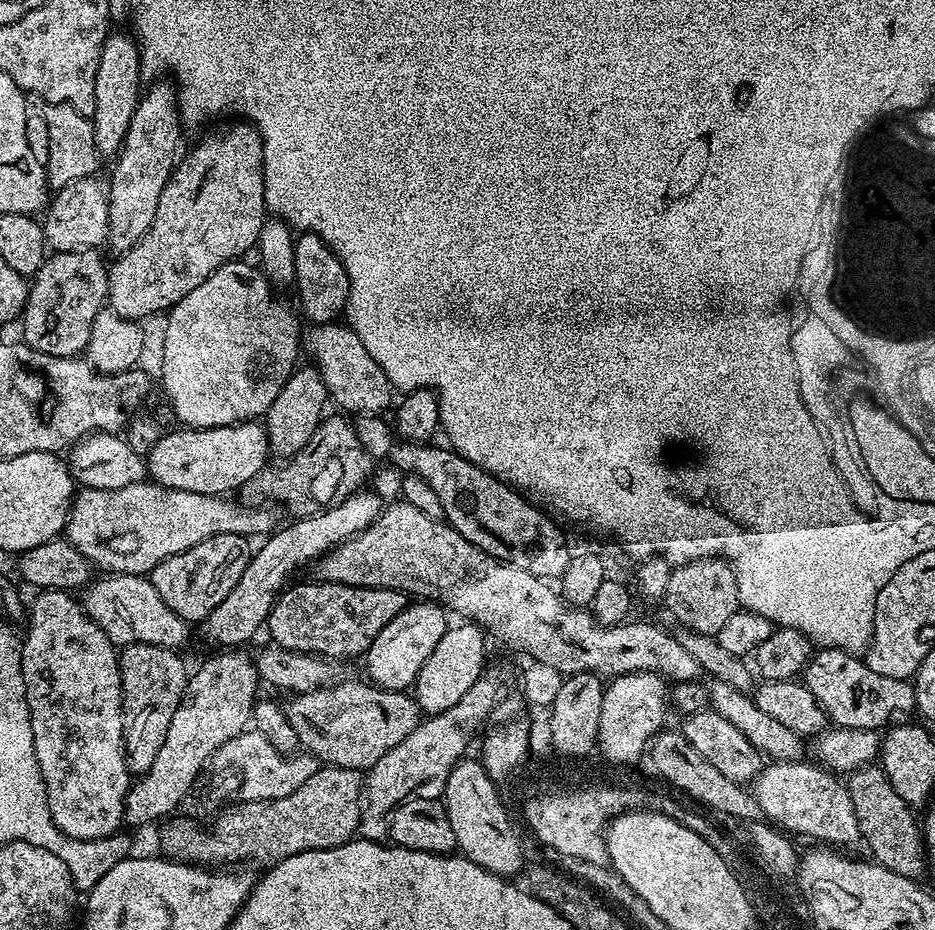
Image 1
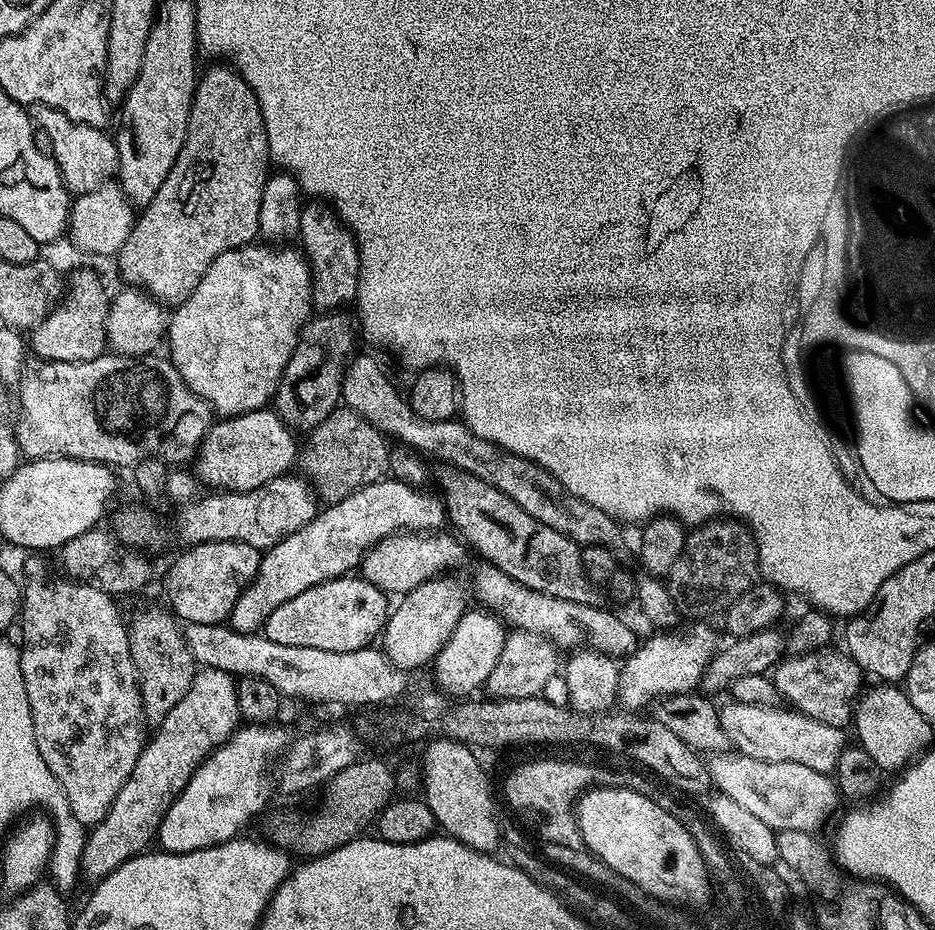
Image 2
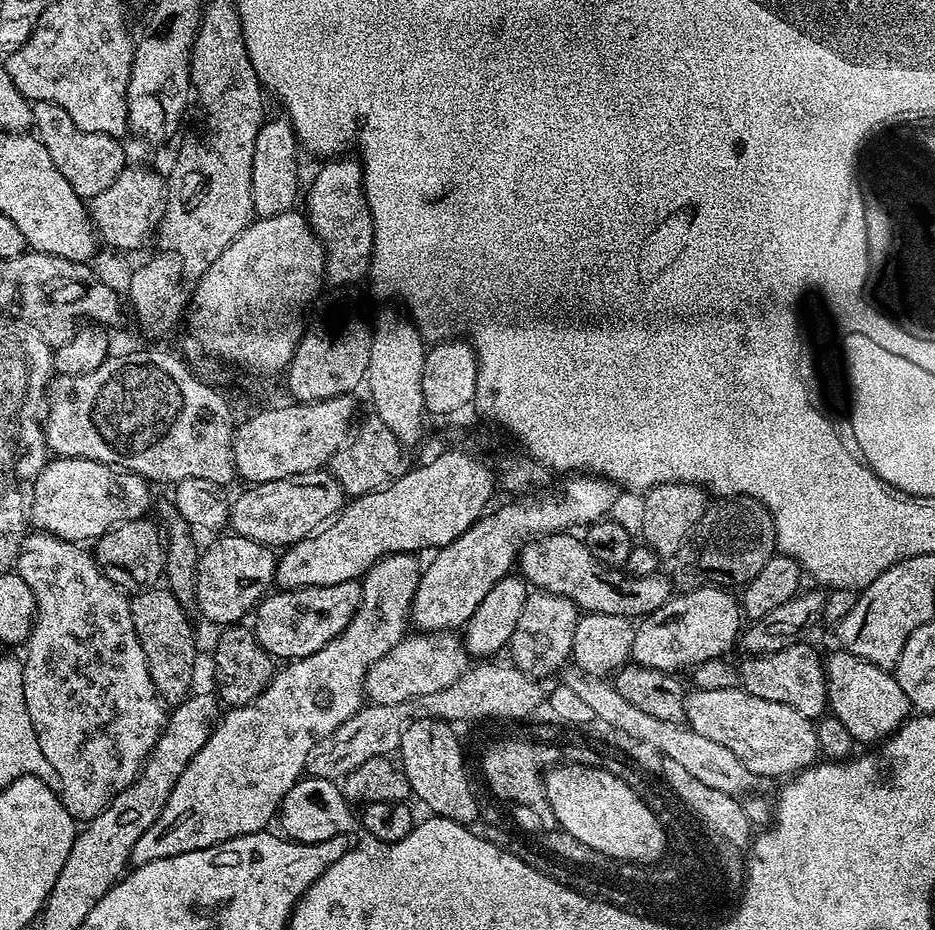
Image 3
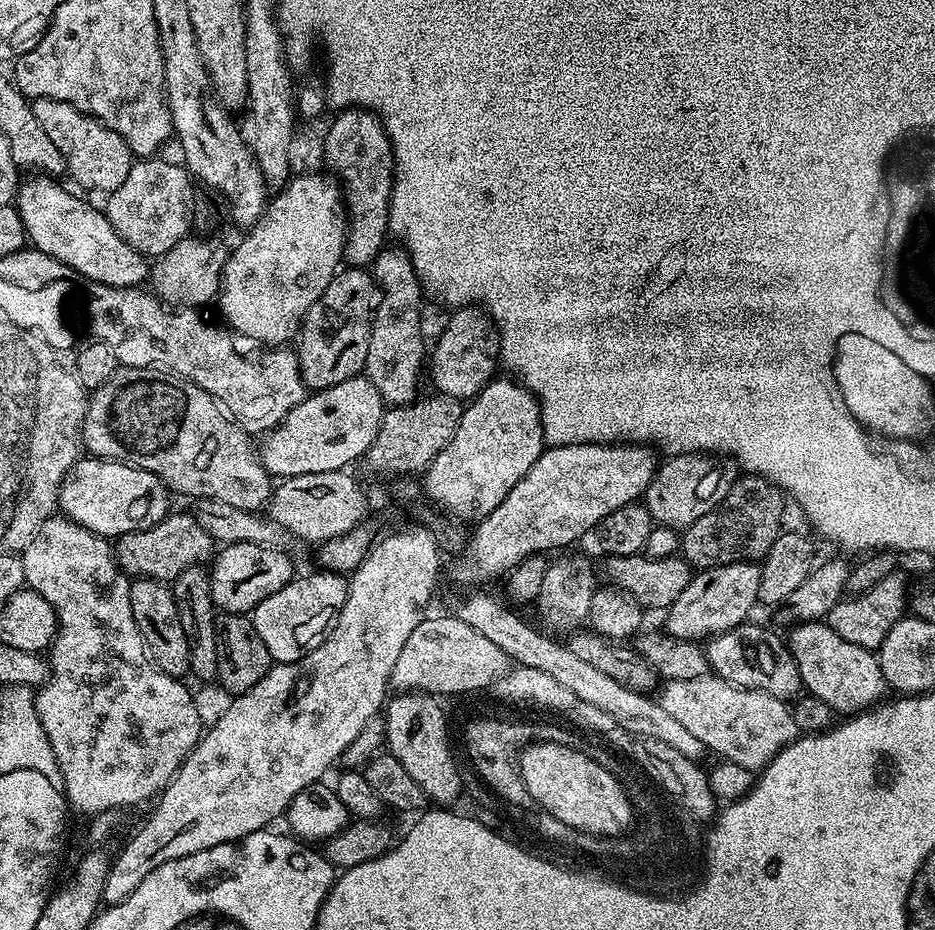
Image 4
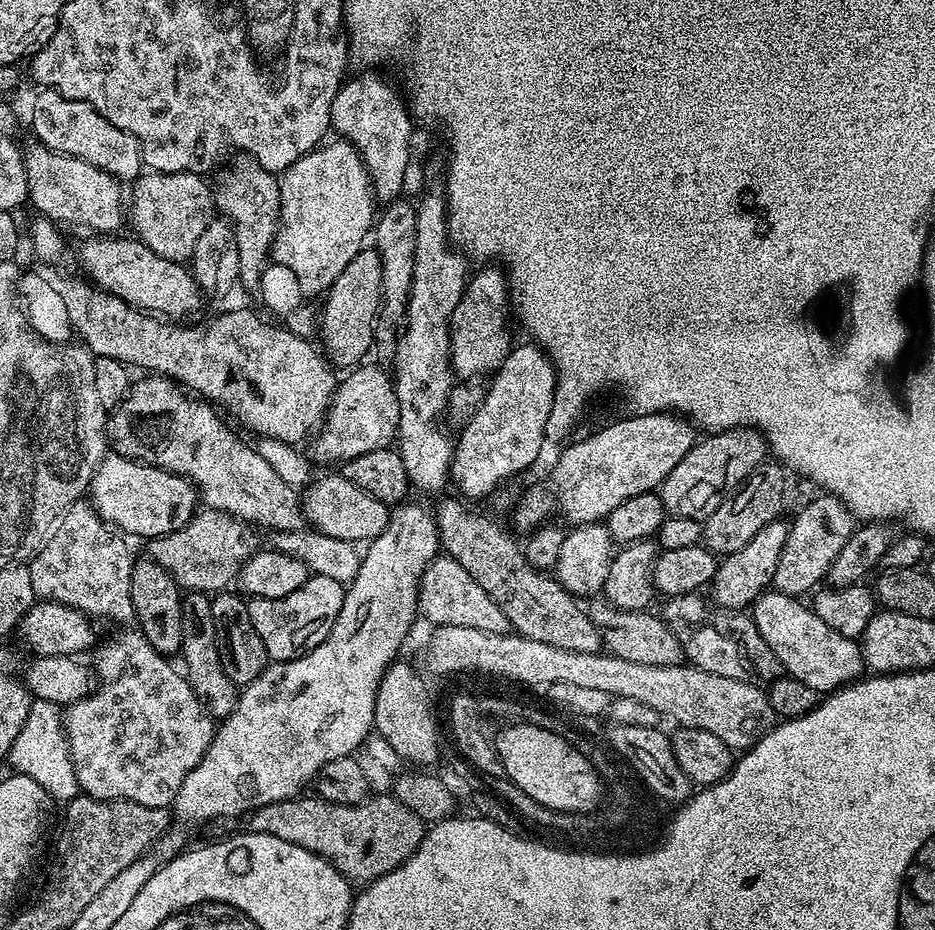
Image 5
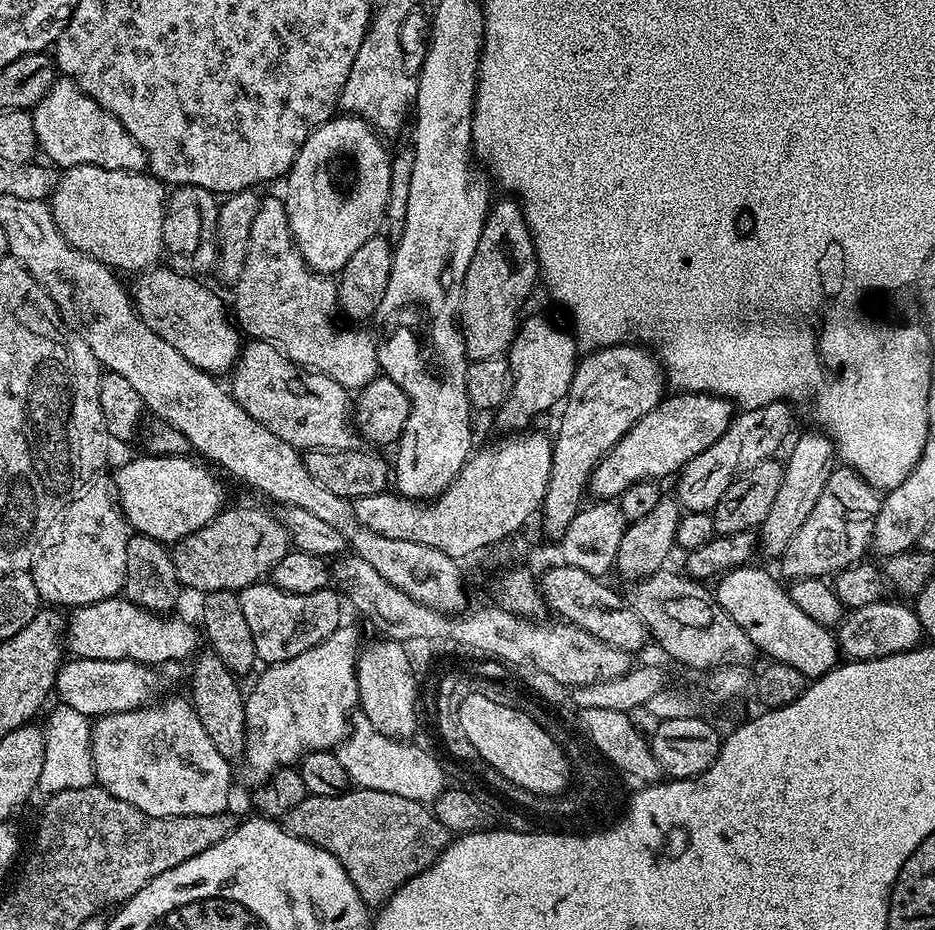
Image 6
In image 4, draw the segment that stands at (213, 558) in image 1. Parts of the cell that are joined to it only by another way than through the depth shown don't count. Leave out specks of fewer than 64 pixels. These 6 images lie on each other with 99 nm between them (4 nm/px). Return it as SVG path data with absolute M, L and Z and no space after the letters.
M238 542L223 545L215 553L210 564L210 594L212 602L220 612L251 613L252 609L262 602L262 598L270 598L270 594L278 594L282 586L294 579L292 560L288 552L270 550L266 546L258 546L254 542Z

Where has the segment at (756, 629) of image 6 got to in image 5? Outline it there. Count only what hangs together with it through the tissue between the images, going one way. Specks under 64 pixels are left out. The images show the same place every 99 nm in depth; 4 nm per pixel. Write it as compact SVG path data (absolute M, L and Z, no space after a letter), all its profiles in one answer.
M767 590L751 605L750 617L787 675L805 682L815 692L830 694L863 675L866 665L861 645L831 629L802 603L797 597Z

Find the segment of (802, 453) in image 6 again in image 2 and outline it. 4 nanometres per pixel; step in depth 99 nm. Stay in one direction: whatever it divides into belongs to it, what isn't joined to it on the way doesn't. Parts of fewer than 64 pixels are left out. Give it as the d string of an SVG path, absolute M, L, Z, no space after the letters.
M693 621L684 632L678 634L679 631L669 630L653 633L652 637L644 639L637 645L635 651L631 653L620 664L617 701L619 705L626 710L640 710L648 702L653 703L662 696L675 696L678 693L692 692L699 687L701 678L704 676L705 670L708 668L709 662L715 656L718 650L716 644L715 632L706 624L705 621Z

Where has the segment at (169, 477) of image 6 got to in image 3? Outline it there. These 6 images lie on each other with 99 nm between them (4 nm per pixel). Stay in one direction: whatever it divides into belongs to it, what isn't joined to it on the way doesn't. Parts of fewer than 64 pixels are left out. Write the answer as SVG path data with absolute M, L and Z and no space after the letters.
M52 458L41 470L30 493L30 520L39 531L63 540L95 542L100 535L127 520L149 515L154 495L144 477L117 470L111 464L93 460Z

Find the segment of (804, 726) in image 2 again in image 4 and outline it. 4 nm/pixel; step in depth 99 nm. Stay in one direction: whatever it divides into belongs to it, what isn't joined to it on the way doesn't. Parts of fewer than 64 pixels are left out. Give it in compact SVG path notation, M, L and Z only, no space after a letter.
M709 674L689 680L670 680L659 689L658 702L685 730L690 730L698 742L702 742L709 753L717 752L717 757L736 763L746 770L759 773L785 746L797 739L798 731L792 717L792 709L787 703L762 690L744 689L724 680L721 676Z

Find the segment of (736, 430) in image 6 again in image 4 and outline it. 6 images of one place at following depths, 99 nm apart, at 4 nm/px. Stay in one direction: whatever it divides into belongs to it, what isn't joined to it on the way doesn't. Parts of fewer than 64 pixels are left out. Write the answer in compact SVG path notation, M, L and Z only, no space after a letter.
M684 453L669 457L657 467L642 502L647 506L652 521L663 528L683 530L720 504L738 479L738 468L727 457L714 454Z

